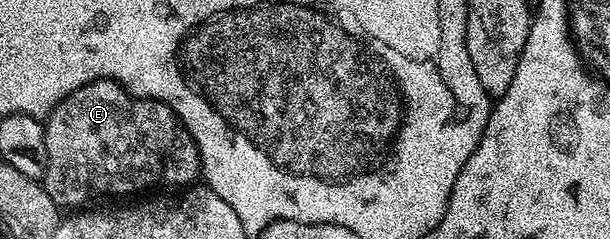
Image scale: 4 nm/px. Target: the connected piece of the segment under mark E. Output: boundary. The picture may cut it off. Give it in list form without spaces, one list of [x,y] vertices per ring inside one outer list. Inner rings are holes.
[[[93,80],[65,96],[45,117],[44,146],[46,171],[40,183],[62,210],[78,210],[101,196],[130,196],[161,184],[190,186],[202,171],[196,142],[170,105],[134,96],[114,80]]]

